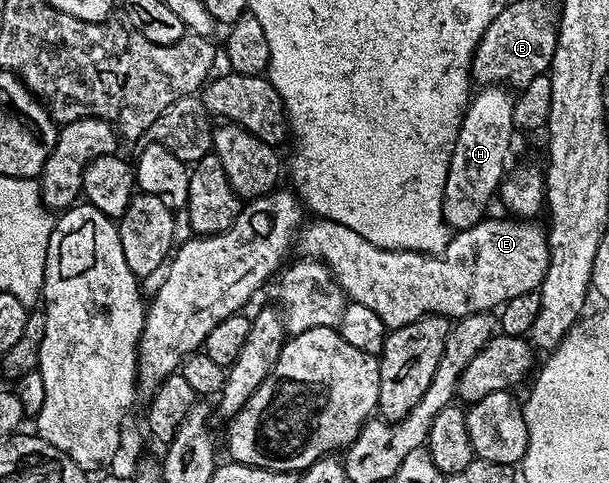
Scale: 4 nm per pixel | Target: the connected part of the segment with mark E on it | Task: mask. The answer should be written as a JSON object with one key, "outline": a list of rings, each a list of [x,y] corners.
{"outline":[[[487,216],[482,219],[481,222],[477,222],[476,224],[472,224],[469,226],[467,230],[459,230],[457,233],[451,237],[449,244],[440,252],[423,252],[420,250],[385,250],[384,248],[380,248],[376,244],[372,244],[368,240],[364,240],[364,236],[360,236],[360,232],[352,232],[352,228],[348,228],[344,224],[340,224],[339,222],[333,222],[332,220],[328,220],[327,218],[319,218],[315,217],[313,219],[314,222],[307,221],[305,225],[299,229],[296,235],[296,250],[299,250],[299,255],[305,256],[307,258],[315,258],[317,262],[323,262],[325,266],[329,268],[330,271],[334,274],[334,278],[337,279],[344,293],[346,293],[347,299],[349,301],[355,302],[356,304],[364,304],[367,308],[372,308],[372,312],[376,312],[376,316],[380,316],[380,320],[384,320],[384,324],[386,325],[387,331],[395,330],[396,328],[400,328],[404,324],[412,324],[412,320],[420,320],[425,316],[425,314],[441,314],[444,318],[449,318],[451,320],[457,320],[463,318],[464,316],[468,316],[469,314],[481,314],[483,312],[494,312],[501,308],[504,303],[508,300],[512,300],[512,296],[521,296],[523,292],[532,292],[533,290],[538,290],[541,287],[542,281],[544,280],[544,276],[548,272],[548,264],[550,263],[550,240],[548,237],[548,230],[545,225],[537,226],[537,221],[534,220],[523,220],[517,216],[505,216],[506,218],[493,218],[493,216]]]}

